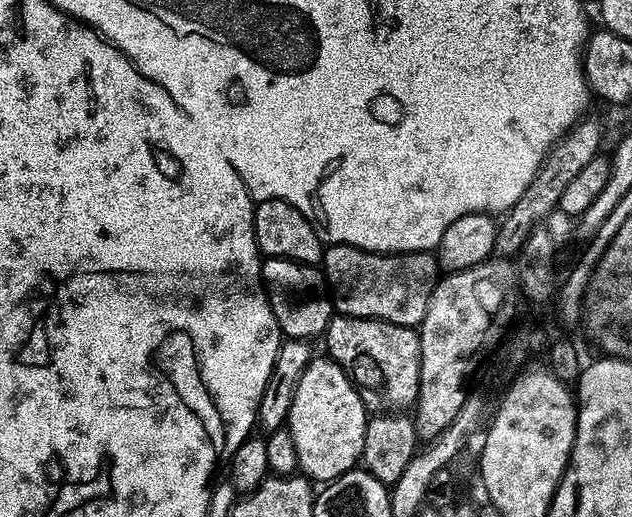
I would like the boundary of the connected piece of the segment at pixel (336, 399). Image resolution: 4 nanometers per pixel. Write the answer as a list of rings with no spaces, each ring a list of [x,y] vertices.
[[[330,358],[313,359],[305,370],[301,386],[297,388],[289,421],[289,431],[297,442],[300,469],[315,482],[330,482],[341,478],[346,472],[356,471],[357,465],[363,459],[368,421],[369,409],[363,403],[362,395],[347,371]]]

